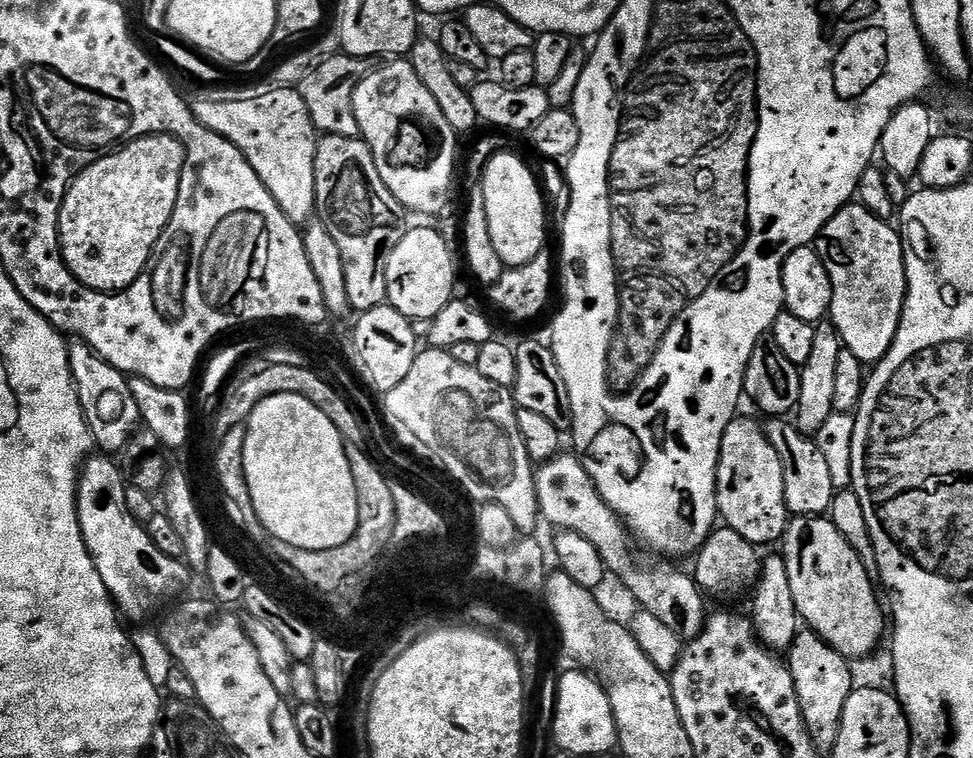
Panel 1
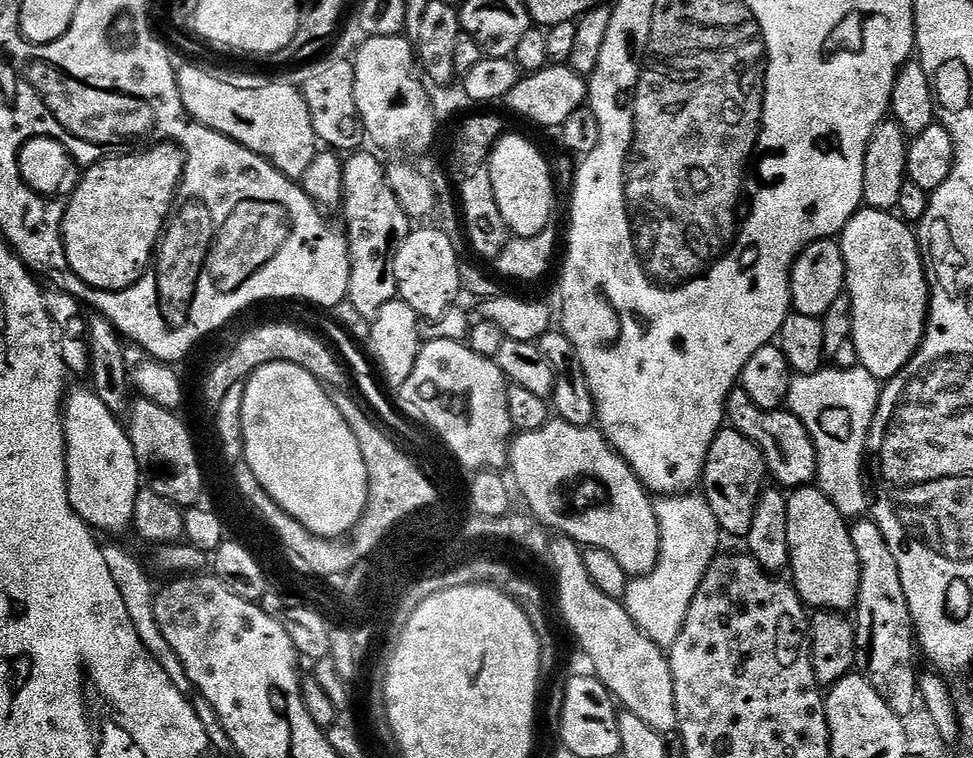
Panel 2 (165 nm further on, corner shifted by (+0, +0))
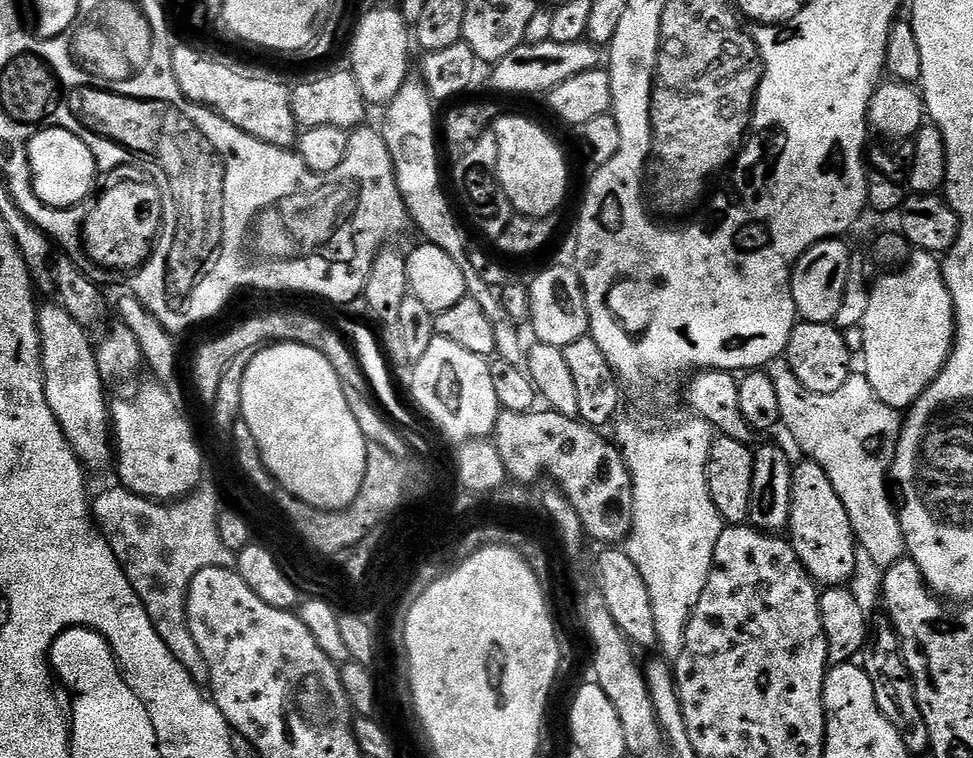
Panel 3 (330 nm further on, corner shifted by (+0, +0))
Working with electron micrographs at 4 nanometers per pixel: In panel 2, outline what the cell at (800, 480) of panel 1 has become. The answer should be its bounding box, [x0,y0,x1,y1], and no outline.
[727,386,816,490]

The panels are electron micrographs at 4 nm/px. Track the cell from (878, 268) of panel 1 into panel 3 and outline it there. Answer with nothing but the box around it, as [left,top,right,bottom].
[862,250,956,410]

